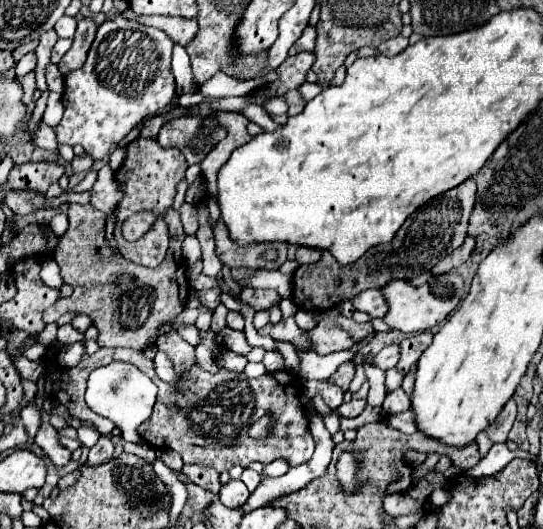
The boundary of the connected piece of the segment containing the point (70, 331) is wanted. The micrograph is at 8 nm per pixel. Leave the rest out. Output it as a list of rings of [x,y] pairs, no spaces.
[[[63,325],[59,327],[59,335],[57,335],[57,341],[61,345],[71,345],[71,343],[79,343],[83,341],[85,335],[81,331],[77,331],[73,325]]]

